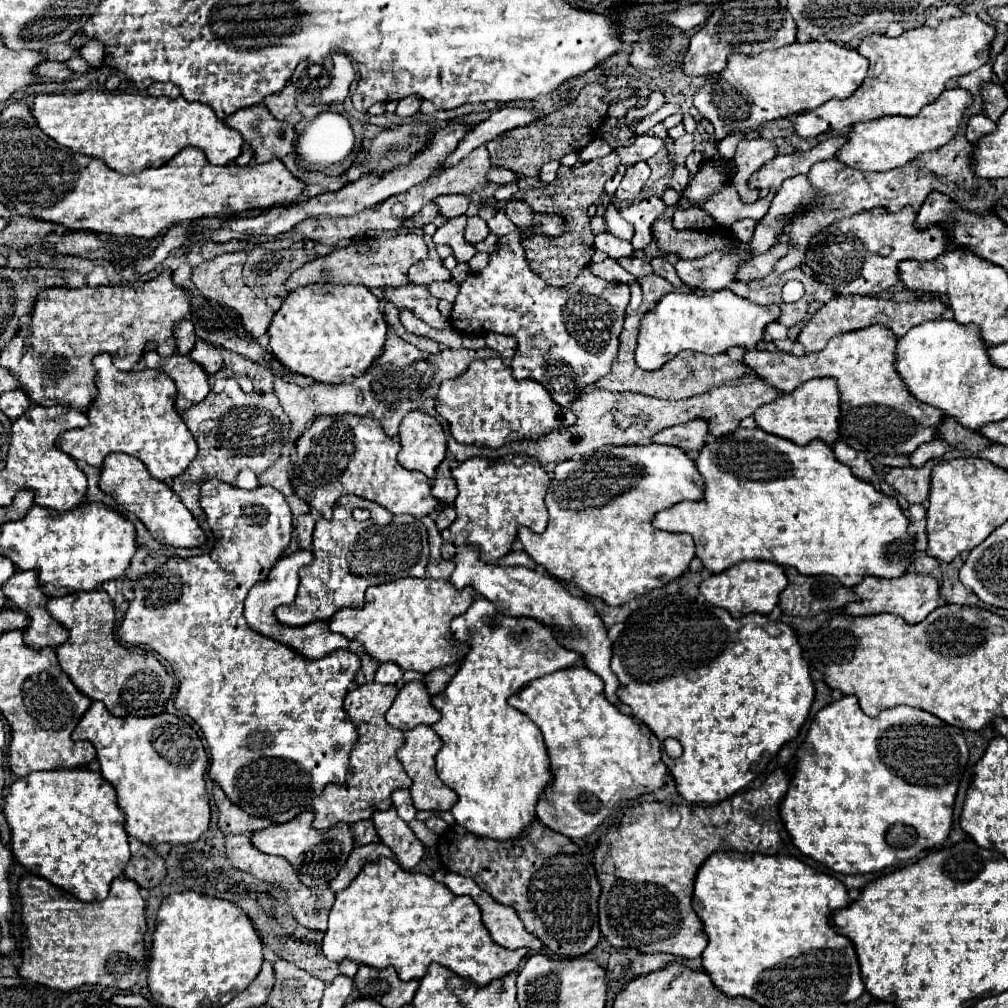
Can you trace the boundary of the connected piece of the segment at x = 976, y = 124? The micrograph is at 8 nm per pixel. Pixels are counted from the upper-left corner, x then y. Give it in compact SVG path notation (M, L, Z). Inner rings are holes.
M977 114L977 116L971 116L971 118L969 118L965 136L967 136L969 142L977 142L981 136L985 136L985 134L989 134L989 132L993 132L993 130L995 130L995 122L989 120L989 118L983 116L983 114Z

